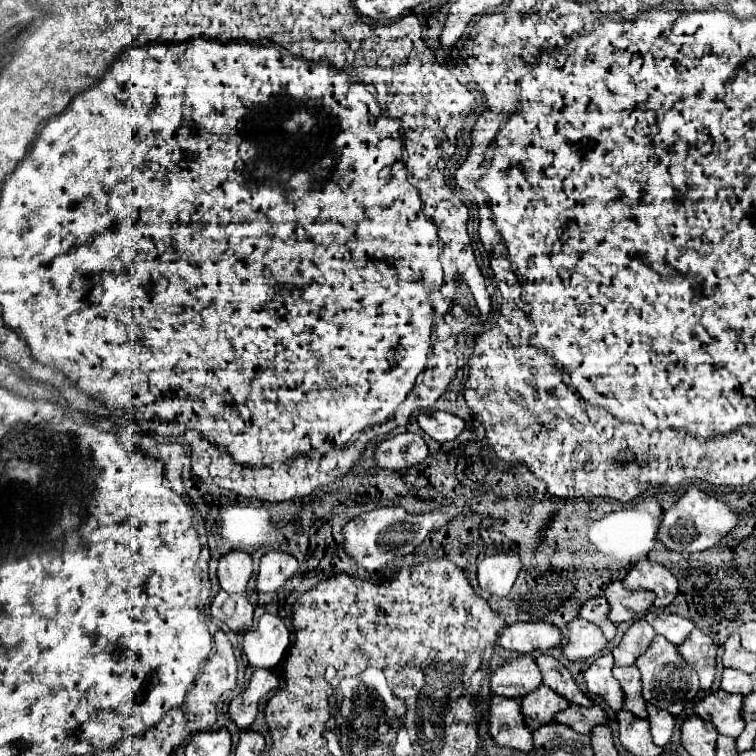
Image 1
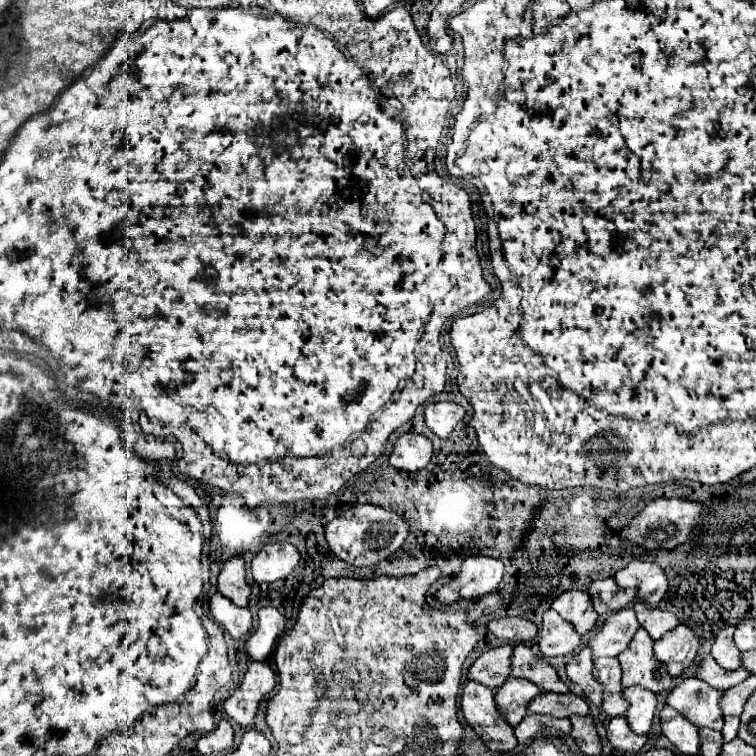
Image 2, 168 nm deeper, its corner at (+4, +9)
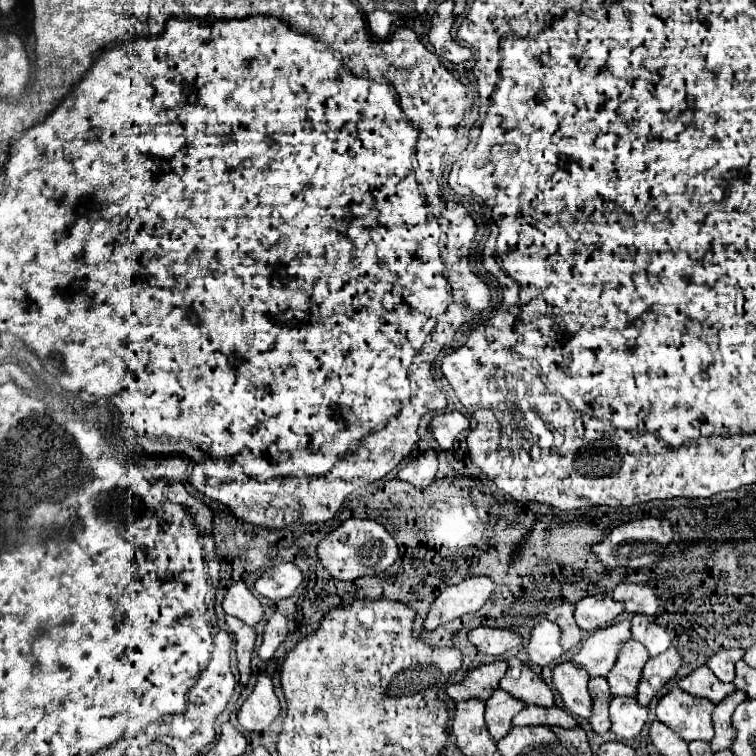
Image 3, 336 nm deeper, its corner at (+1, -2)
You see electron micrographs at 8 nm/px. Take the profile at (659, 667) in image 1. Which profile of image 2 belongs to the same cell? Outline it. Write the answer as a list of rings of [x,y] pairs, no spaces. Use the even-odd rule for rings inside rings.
[[[638,629],[632,643],[624,653],[618,655],[622,665],[622,685],[632,687],[640,685],[660,695],[662,691],[670,691],[674,677],[670,677],[668,669],[654,655],[654,639],[648,637],[644,629]]]

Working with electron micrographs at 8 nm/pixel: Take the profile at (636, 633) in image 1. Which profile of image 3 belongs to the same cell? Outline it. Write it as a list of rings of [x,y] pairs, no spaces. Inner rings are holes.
[[[627,620],[611,624],[599,632],[593,632],[585,638],[581,648],[569,658],[575,666],[583,668],[591,678],[607,676],[611,664],[615,664],[615,656],[619,654],[619,644],[631,638],[631,624]]]

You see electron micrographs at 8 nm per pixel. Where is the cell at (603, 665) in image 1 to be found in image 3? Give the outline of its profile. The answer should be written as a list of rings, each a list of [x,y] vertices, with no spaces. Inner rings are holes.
[[[559,662],[553,668],[553,686],[571,716],[587,718],[591,714],[591,696],[587,692],[589,676],[579,672],[571,662]]]

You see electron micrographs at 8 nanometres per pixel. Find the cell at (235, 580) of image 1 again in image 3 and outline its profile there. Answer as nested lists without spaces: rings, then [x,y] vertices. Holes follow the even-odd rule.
[[[243,580],[233,584],[227,590],[227,596],[223,600],[223,610],[225,610],[225,614],[243,620],[249,626],[255,626],[263,618],[261,602],[247,590]]]

